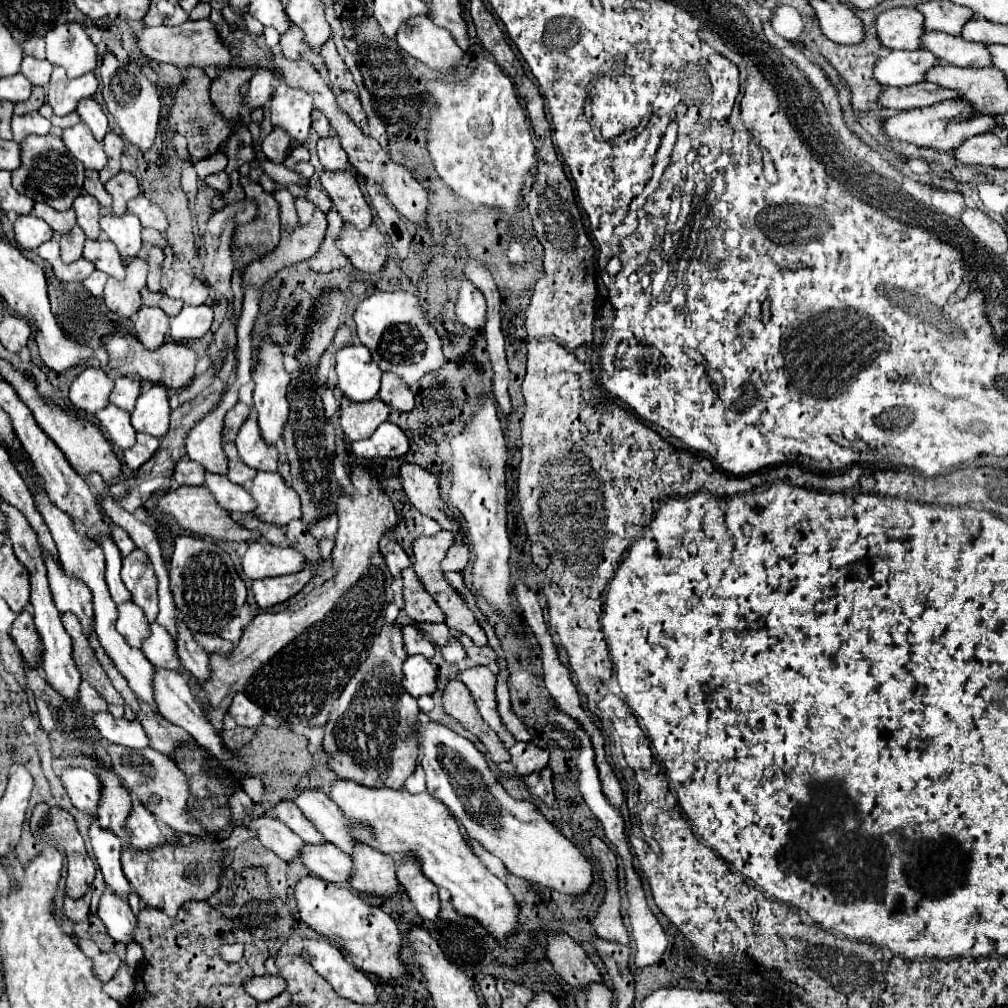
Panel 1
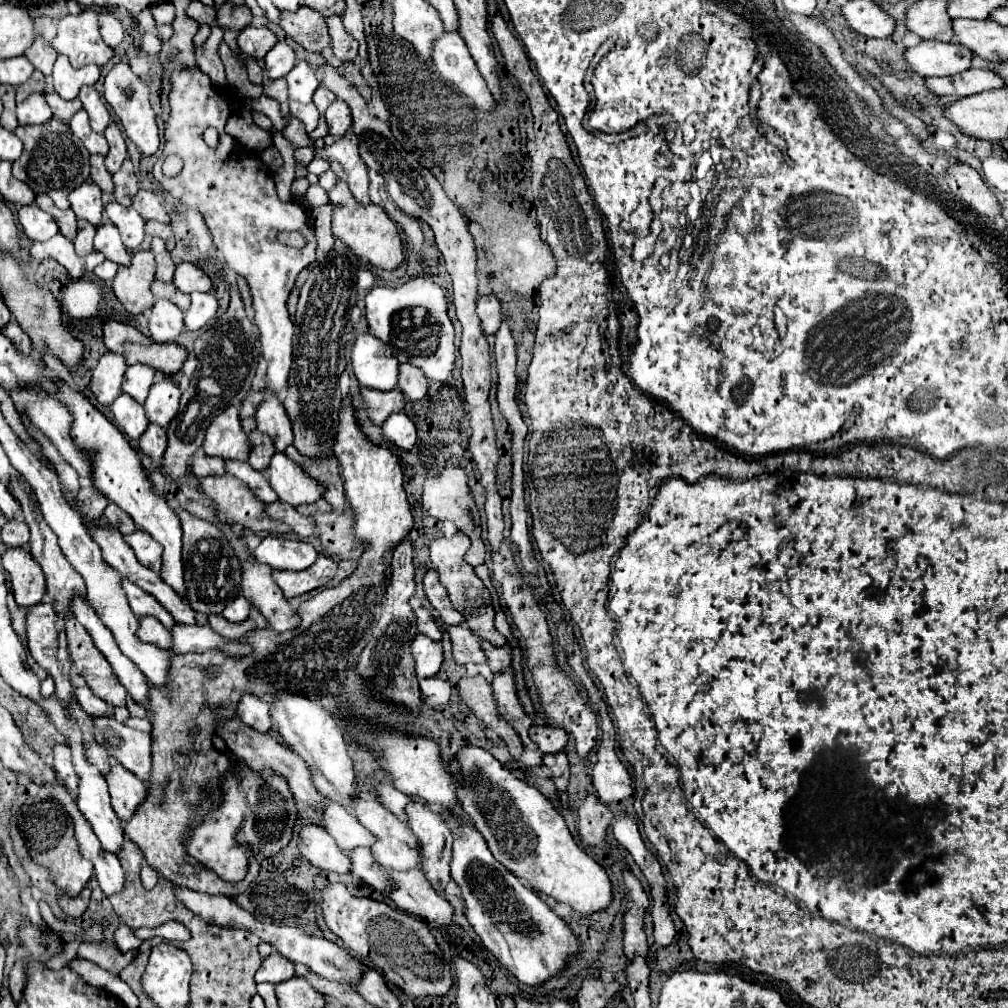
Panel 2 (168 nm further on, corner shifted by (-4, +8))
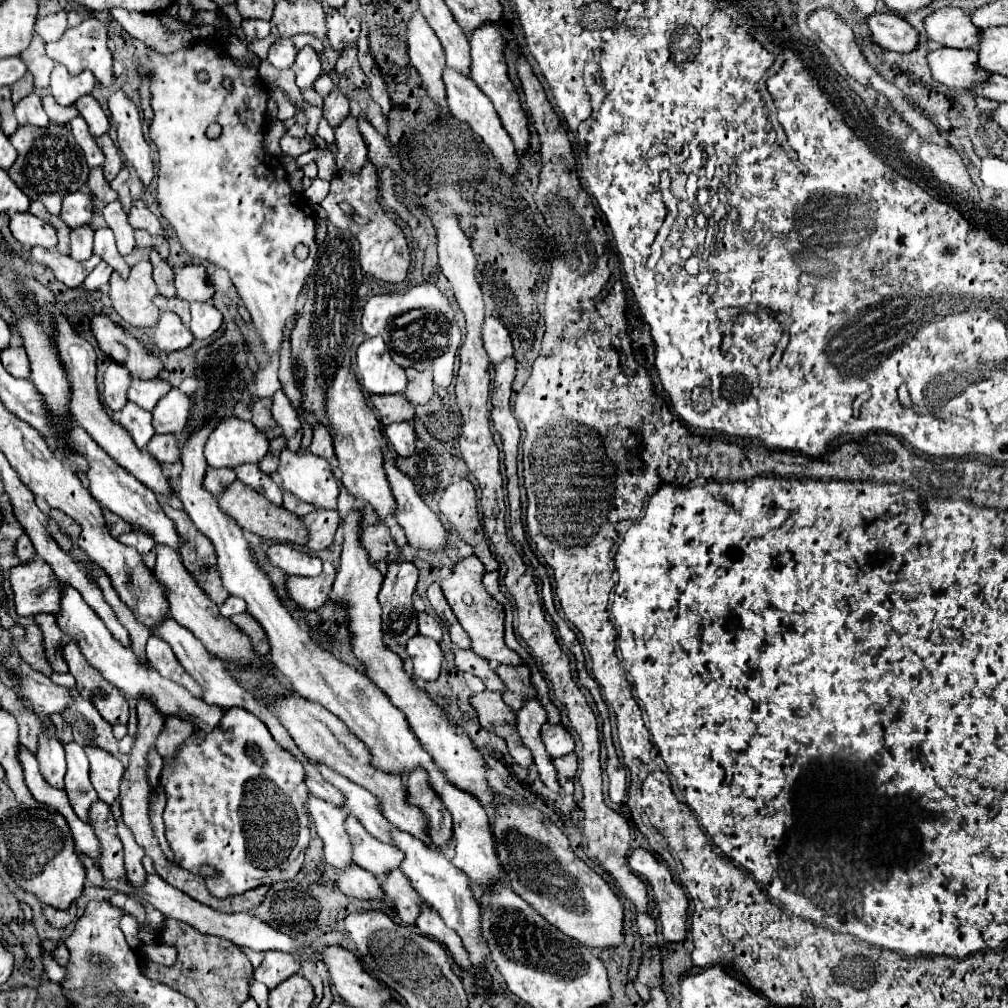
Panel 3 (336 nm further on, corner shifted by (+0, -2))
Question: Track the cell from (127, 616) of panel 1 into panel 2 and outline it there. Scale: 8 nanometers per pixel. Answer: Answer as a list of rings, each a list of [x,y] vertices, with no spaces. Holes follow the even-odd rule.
[[[136,616],[138,618],[138,638],[142,642],[154,644],[158,648],[170,648],[170,632],[152,616]]]

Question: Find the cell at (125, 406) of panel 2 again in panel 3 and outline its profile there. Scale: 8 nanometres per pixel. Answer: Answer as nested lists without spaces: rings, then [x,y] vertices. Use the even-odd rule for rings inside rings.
[[[128,402],[120,412],[118,412],[118,422],[130,432],[138,448],[146,448],[150,438],[156,434],[152,428],[152,414],[142,410],[138,404]]]

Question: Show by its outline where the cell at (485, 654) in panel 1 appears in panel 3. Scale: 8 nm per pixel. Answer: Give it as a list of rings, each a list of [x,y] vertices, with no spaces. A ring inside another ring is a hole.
[[[522,664],[522,666],[498,666],[496,674],[508,686],[508,690],[502,696],[510,708],[518,710],[518,706],[522,706],[522,698],[536,698],[536,690],[534,690],[534,684],[530,680],[530,668],[526,664]]]

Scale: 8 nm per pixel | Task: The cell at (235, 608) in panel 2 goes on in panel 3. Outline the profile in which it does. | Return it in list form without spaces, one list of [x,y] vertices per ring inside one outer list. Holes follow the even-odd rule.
[[[230,596],[222,606],[220,606],[220,614],[230,618],[232,614],[240,614],[246,610],[246,602],[242,602],[242,598],[238,596]]]

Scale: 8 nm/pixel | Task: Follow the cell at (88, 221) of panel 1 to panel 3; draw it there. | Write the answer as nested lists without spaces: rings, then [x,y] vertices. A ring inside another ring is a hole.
[[[72,192],[66,194],[62,202],[62,212],[60,218],[70,226],[78,228],[82,224],[88,224],[92,218],[92,198],[84,192]]]

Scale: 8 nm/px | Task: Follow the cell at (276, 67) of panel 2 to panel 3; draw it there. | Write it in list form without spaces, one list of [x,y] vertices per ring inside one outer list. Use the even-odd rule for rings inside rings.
[[[280,38],[276,40],[276,44],[270,48],[268,52],[268,60],[274,68],[278,70],[284,70],[284,68],[292,68],[294,66],[294,58],[296,58],[296,46],[294,42],[286,40],[286,38]]]

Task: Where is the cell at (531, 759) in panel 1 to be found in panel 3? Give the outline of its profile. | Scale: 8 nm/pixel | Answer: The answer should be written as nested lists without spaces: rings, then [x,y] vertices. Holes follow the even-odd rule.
[[[546,722],[542,726],[542,740],[546,744],[546,750],[552,754],[552,758],[560,758],[574,750],[574,738],[562,724]]]

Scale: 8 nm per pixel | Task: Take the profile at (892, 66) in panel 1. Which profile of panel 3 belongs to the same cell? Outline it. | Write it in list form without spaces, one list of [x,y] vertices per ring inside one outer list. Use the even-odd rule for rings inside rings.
[[[940,48],[928,54],[928,64],[932,70],[932,78],[940,84],[958,90],[970,90],[978,84],[988,82],[990,72],[978,66],[978,52],[974,50],[954,50]]]

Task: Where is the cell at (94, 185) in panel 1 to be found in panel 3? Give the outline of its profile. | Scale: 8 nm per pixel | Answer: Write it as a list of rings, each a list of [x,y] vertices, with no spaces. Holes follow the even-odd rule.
[[[92,168],[92,170],[90,170],[88,186],[90,186],[92,194],[94,194],[100,202],[104,202],[104,204],[108,204],[108,202],[112,202],[112,200],[118,198],[118,194],[114,194],[114,190],[112,190],[110,184],[108,184],[108,180],[104,178],[102,168]]]

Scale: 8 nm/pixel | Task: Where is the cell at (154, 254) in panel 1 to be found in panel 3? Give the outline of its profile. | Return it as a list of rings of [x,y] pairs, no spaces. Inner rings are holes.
[[[152,250],[152,254],[150,254],[150,262],[154,266],[154,282],[158,286],[158,292],[166,298],[174,298],[176,296],[174,270],[160,258],[160,254],[156,250]]]

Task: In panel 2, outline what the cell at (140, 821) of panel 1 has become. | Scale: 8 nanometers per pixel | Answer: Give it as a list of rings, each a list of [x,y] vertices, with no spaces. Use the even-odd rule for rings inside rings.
[[[112,760],[112,768],[106,782],[110,788],[114,812],[124,822],[130,822],[134,812],[138,812],[138,808],[146,800],[146,786],[132,772],[122,768],[122,764],[118,764],[116,760]]]

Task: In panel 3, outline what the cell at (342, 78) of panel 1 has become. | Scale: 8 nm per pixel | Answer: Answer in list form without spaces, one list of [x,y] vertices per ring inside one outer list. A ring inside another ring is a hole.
[[[328,10],[326,22],[328,22],[328,40],[334,50],[342,52],[350,42],[358,40],[360,18],[346,18],[338,10]]]

